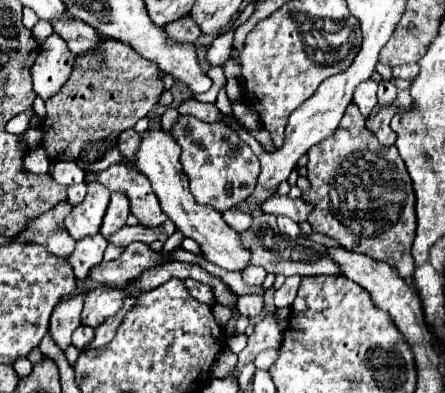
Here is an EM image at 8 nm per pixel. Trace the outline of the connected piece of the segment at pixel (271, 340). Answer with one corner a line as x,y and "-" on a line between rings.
274,313
264,315
264,319
254,327
254,333
248,337
248,347
238,355
236,373
240,373
240,369
246,365
246,361
252,361
260,351
264,351
268,347
278,349
280,343
282,343
280,339
282,339
282,333
280,333
280,329
276,325

